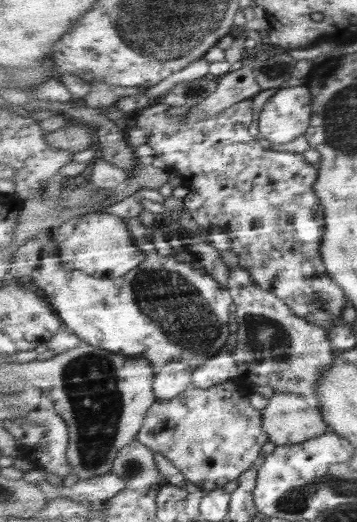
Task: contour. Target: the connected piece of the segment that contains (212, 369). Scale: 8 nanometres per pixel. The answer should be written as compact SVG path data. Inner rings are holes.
M223 350L205 365L195 369L193 385L196 388L213 388L218 384L243 377L235 353Z

